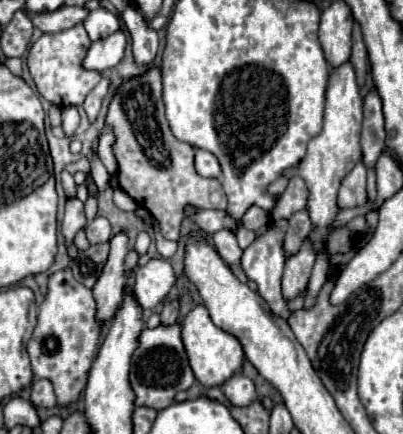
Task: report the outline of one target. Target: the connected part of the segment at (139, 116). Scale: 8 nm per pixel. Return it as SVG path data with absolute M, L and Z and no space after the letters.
M157 66L147 68L139 76L127 78L117 88L107 108L105 126L111 126L115 134L113 152L119 164L117 178L121 190L151 212L167 240L179 240L179 226L187 218L187 206L199 210L227 208L227 196L221 182L217 178L199 176L193 168L191 144L177 140L169 130L163 104L163 80Z

